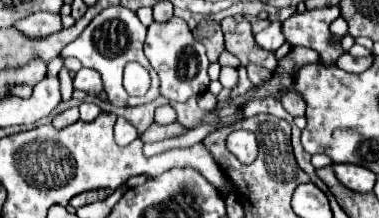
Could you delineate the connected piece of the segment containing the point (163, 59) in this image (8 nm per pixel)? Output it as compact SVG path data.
M173 16L165 24L151 24L145 40L145 56L149 58L151 68L159 74L161 96L169 102L187 102L191 96L199 96L207 90L209 58L205 54L205 46L193 38L185 20Z

